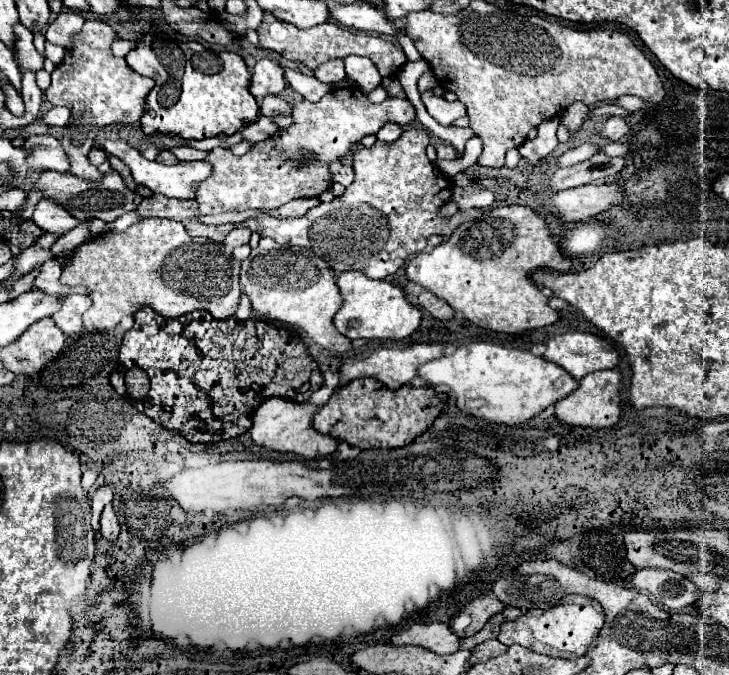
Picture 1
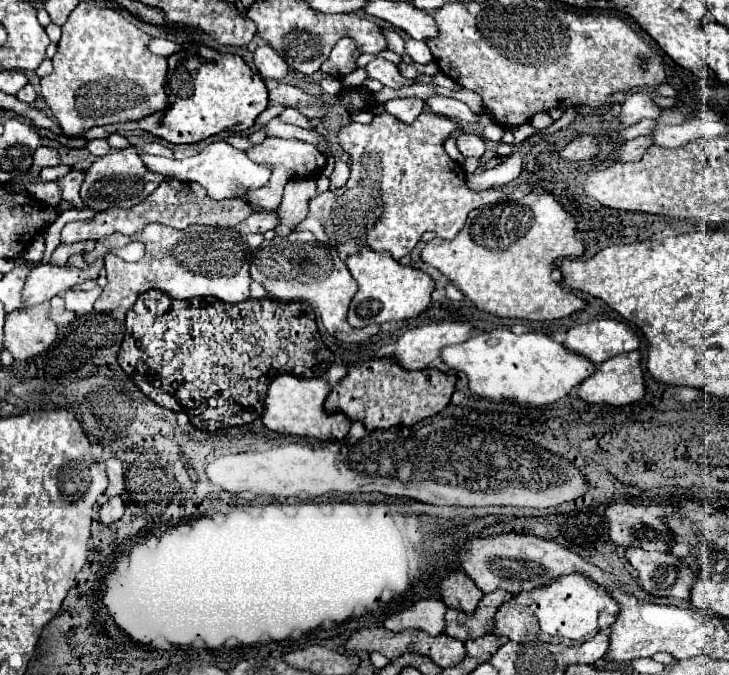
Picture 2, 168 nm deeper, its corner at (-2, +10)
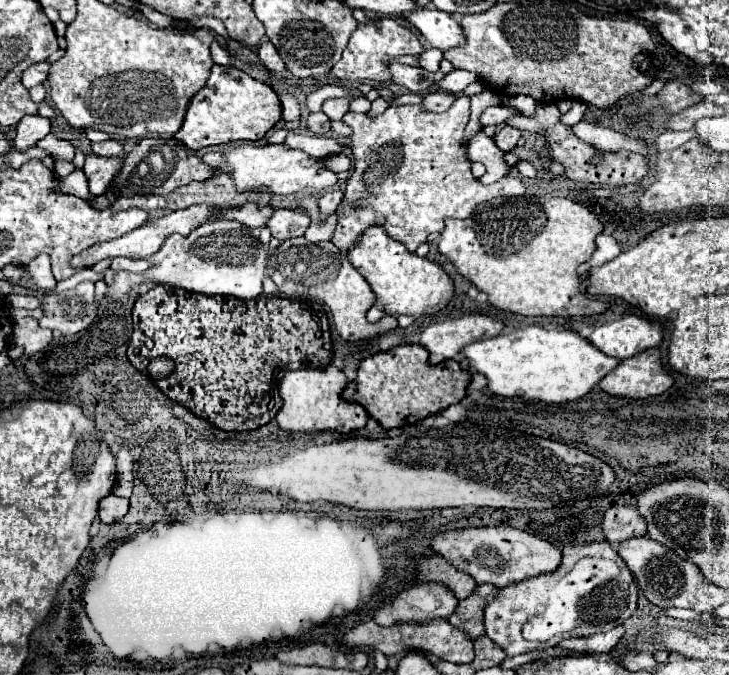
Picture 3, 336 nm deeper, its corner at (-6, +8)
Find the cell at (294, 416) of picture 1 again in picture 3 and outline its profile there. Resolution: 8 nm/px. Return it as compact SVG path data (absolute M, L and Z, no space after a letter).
M330 365L328 369L298 369L288 371L280 381L280 397L284 401L282 409L276 415L278 425L284 431L336 431L336 433L352 433L362 429L368 421L366 409L362 405L352 405L340 397L346 387L346 375Z

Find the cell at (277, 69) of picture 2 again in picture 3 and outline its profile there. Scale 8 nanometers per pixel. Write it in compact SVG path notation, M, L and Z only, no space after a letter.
M264 41L264 43L260 45L260 49L258 49L258 59L260 59L260 63L262 63L268 71L284 71L284 69L286 69L284 61L280 59L278 51L274 49L274 45L272 45L270 41Z

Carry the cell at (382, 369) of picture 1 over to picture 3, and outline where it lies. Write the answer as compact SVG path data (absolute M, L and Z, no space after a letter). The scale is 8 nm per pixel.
M464 315L444 323L432 323L420 333L420 345L430 353L428 363L438 365L452 359L472 341L494 337L502 331L502 323L486 315Z

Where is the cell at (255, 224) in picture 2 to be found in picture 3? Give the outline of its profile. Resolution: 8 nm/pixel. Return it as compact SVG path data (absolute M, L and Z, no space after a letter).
M274 209L270 219L266 221L266 227L272 231L272 237L284 241L292 237L300 237L306 233L310 225L310 217L302 211L290 211L290 209Z

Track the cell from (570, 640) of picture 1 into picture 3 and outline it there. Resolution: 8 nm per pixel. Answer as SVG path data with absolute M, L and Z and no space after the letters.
M610 543L566 545L556 573L538 575L536 579L526 579L524 583L512 583L510 587L498 589L498 597L486 607L484 627L486 635L514 657L536 649L555 647L570 638L570 633L582 633L588 637L590 633L614 629L636 611L636 601L636 581Z

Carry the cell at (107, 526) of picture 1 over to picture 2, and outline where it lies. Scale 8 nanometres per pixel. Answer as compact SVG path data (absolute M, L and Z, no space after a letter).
M110 497L102 507L100 507L100 523L104 525L110 525L114 521L118 521L122 515L124 515L124 501L122 497Z

